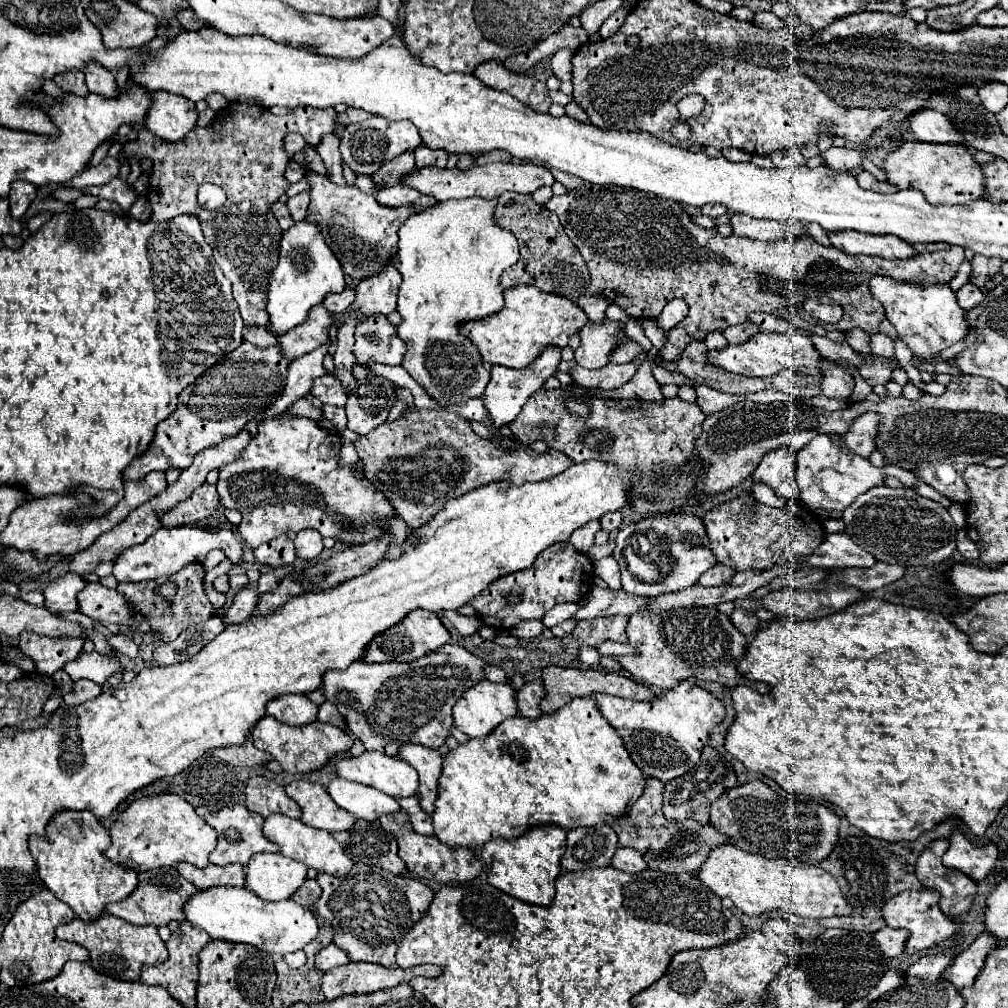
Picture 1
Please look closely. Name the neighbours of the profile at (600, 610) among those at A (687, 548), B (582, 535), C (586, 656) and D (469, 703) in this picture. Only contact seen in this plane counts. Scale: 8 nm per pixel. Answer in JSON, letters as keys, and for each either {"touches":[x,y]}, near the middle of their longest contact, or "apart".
{"A":{"touches":[633,594]},"B":"apart","C":"apart","D":"apart"}

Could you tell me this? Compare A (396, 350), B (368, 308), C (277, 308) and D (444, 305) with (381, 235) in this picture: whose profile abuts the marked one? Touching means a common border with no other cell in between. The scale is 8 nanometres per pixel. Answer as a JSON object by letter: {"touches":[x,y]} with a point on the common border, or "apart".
{"A":"apart","B":{"touches":[375,274]},"C":{"touches":[329,247]},"D":{"touches":[397,234]}}

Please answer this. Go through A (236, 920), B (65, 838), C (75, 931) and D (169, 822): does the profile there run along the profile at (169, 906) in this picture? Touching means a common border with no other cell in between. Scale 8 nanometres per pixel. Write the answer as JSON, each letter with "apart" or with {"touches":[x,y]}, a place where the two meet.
{"A":{"touches":[186,903]},"B":{"touches":[126,897]},"C":{"touches":[130,922]},"D":{"touches":[156,868]}}

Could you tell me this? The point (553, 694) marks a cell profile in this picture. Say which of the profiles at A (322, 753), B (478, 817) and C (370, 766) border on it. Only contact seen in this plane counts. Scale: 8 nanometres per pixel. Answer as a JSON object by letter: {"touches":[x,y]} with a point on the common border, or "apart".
{"A":"apart","B":{"touches":[567,704]},"C":"apart"}

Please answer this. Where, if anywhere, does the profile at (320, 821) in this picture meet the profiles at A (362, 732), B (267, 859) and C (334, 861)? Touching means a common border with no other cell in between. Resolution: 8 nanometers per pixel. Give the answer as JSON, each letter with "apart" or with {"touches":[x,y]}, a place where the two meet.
{"A":"apart","B":"apart","C":{"touches":[315,827]}}

